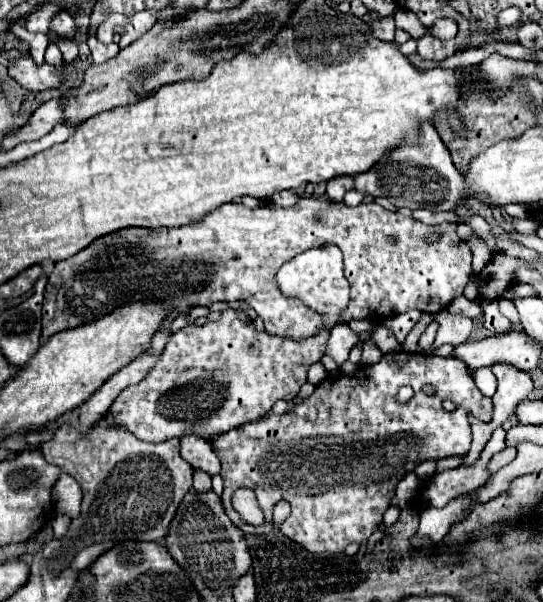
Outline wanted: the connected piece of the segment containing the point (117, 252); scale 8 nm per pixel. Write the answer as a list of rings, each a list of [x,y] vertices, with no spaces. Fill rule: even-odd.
[[[301,198],[291,208],[281,208],[277,204],[267,204],[261,208],[245,208],[243,204],[223,204],[217,206],[207,218],[199,222],[191,222],[179,228],[159,228],[159,230],[147,230],[147,228],[127,228],[119,230],[115,234],[107,234],[103,238],[97,238],[93,244],[89,244],[85,250],[77,252],[75,256],[67,260],[59,260],[47,278],[45,288],[45,302],[43,302],[43,340],[49,340],[53,334],[77,328],[85,322],[93,322],[109,312],[113,312],[117,306],[123,306],[131,300],[165,300],[171,302],[177,312],[183,312],[191,306],[209,306],[217,300],[221,302],[235,302],[243,300],[263,318],[265,330],[269,334],[285,336],[285,338],[307,338],[319,332],[321,318],[308,306],[295,298],[285,298],[281,290],[277,288],[275,274],[277,270],[295,258],[297,254],[323,246],[327,242],[337,244],[343,252],[345,260],[345,278],[351,284],[351,302],[347,310],[343,312],[343,322],[349,322],[353,318],[369,318],[375,320],[377,312],[377,324],[383,324],[389,316],[407,312],[407,310],[421,310],[429,314],[437,314],[451,304],[453,298],[463,296],[463,288],[467,286],[469,278],[475,278],[479,284],[479,296],[485,300],[497,300],[503,290],[507,290],[515,280],[515,268],[517,264],[525,262],[521,258],[513,258],[507,254],[493,254],[491,262],[483,268],[479,276],[471,270],[471,250],[465,240],[461,240],[455,232],[457,224],[443,222],[437,226],[421,224],[419,220],[411,216],[401,216],[395,212],[385,210],[383,206],[369,202],[359,204],[355,208],[345,206],[343,202],[331,202],[331,200],[319,200],[319,198]],[[439,234],[439,242],[427,244],[425,236]],[[387,236],[395,236],[397,242],[391,244]]]

